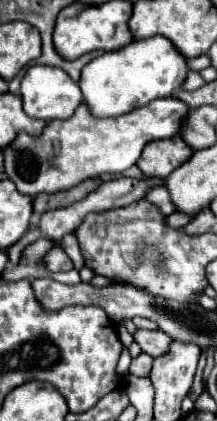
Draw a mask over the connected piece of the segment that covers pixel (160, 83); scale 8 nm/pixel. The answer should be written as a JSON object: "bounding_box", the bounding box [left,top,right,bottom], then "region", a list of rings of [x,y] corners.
{"bounding_box":[79,36,187,118],"region":[[[153,36],[141,42],[129,42],[127,46],[103,52],[93,58],[83,70],[79,78],[79,88],[83,92],[83,100],[89,112],[97,118],[121,116],[137,106],[145,106],[157,98],[171,96],[179,90],[181,82],[187,74],[187,62],[165,42],[161,36]]]}

